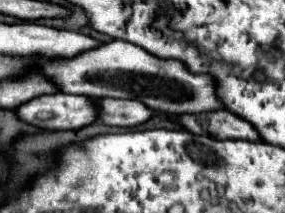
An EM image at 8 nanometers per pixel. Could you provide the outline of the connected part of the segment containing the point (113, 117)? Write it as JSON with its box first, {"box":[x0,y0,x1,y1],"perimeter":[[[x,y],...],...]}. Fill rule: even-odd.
{"box":[97,98,153,128],"perimeter":[[[99,98],[97,106],[99,106],[99,120],[103,120],[109,126],[135,128],[153,118],[151,108],[147,108],[145,104],[139,104],[139,100]]]}

